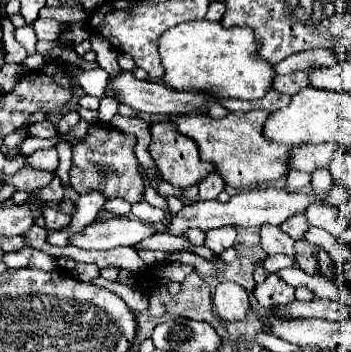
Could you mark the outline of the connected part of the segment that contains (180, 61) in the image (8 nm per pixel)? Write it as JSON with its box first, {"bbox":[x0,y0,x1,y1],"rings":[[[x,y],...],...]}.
{"bbox":[159,20,275,100],"rings":[[[209,20],[183,22],[161,36],[159,54],[165,68],[163,82],[181,92],[257,100],[267,94],[275,78],[275,68],[259,56],[257,38],[249,26],[223,28],[219,22]]]}

